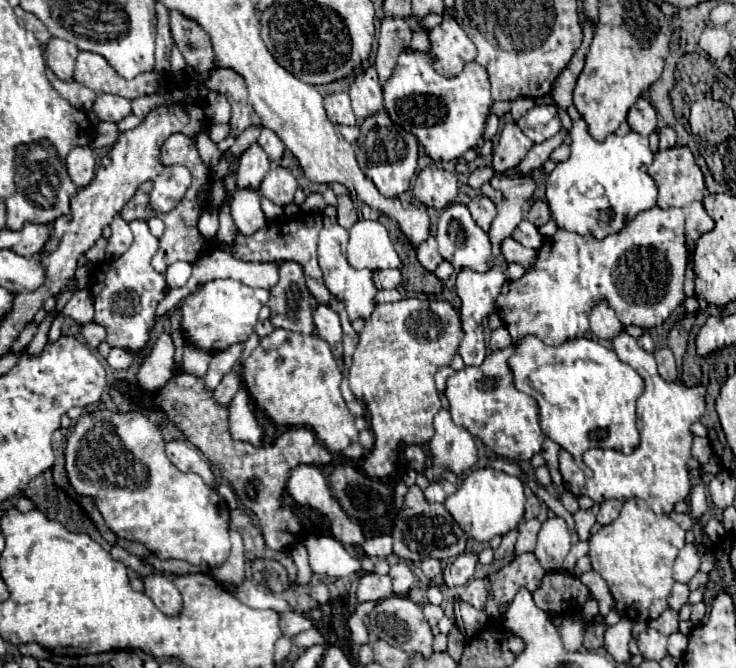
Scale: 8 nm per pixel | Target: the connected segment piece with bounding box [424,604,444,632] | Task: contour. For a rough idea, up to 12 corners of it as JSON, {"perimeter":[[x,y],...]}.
{"perimeter":[[424,606],[424,616],[436,632],[438,620],[444,616],[440,606]]}

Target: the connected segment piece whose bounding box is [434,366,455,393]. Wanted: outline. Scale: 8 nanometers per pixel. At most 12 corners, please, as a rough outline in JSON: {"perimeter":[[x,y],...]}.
{"perimeter":[[450,366],[436,372],[436,388],[445,392],[446,381],[455,371]]}

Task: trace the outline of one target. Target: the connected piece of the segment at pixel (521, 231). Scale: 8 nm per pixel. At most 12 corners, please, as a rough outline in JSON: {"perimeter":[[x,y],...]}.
{"perimeter":[[523,220],[512,238],[526,248],[538,250],[542,236],[534,224]]}

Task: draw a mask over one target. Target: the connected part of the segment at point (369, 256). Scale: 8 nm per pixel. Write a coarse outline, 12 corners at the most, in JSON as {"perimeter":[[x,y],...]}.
{"perimeter":[[358,220],[350,228],[354,268],[400,268],[388,230]]}

